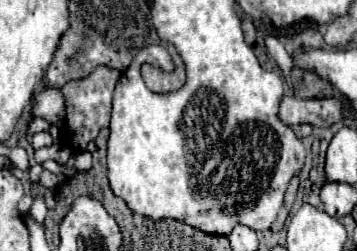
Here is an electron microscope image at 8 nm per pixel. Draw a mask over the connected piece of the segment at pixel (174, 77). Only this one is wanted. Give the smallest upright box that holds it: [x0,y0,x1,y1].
[142,55,186,93]

